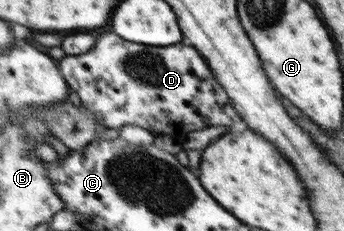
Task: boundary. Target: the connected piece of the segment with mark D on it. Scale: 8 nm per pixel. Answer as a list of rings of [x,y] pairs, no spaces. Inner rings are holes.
[[[108,32],[96,39],[94,48],[90,52],[80,53],[76,56],[67,55],[60,59],[59,72],[68,86],[76,91],[81,104],[108,129],[120,129],[124,125],[136,125],[147,129],[154,136],[171,136],[184,138],[194,130],[205,130],[208,126],[232,126],[240,117],[230,102],[230,98],[204,58],[192,46],[172,44],[166,47],[144,46],[132,44]]]

